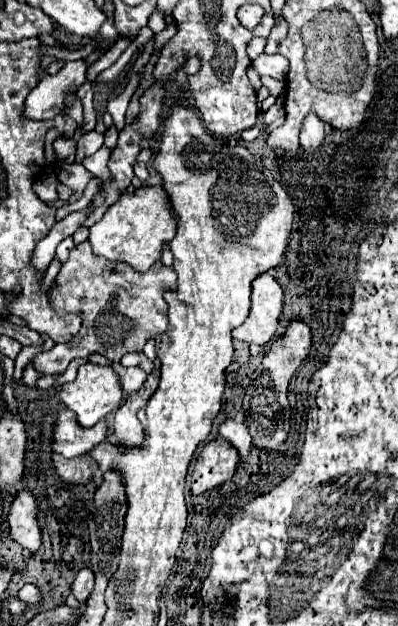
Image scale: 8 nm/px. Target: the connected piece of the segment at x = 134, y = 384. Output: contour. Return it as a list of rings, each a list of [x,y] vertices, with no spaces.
[[[114,363],[112,369],[120,375],[120,383],[126,393],[136,393],[146,381],[146,373],[142,373],[138,367],[124,367],[122,363]]]

